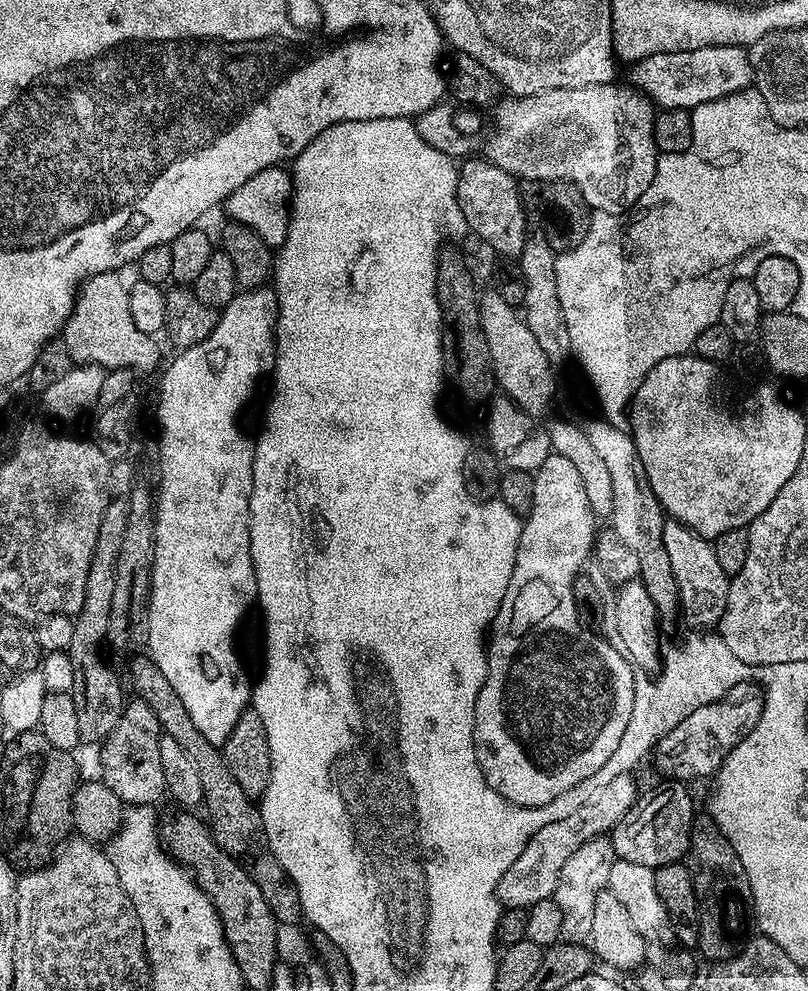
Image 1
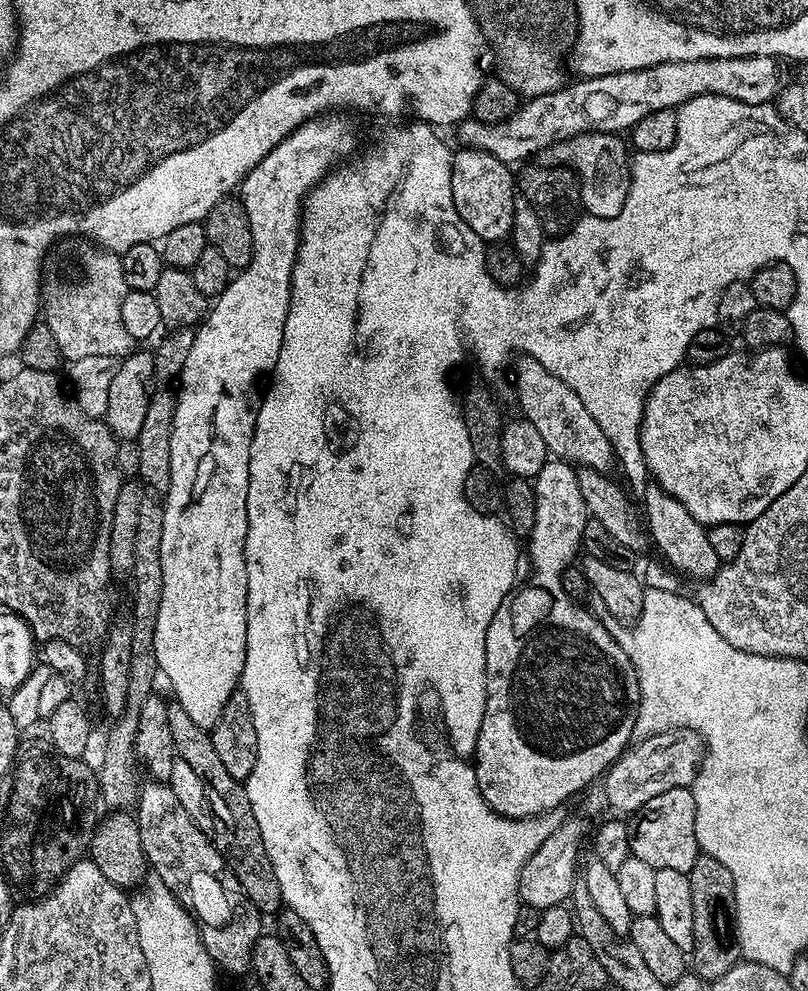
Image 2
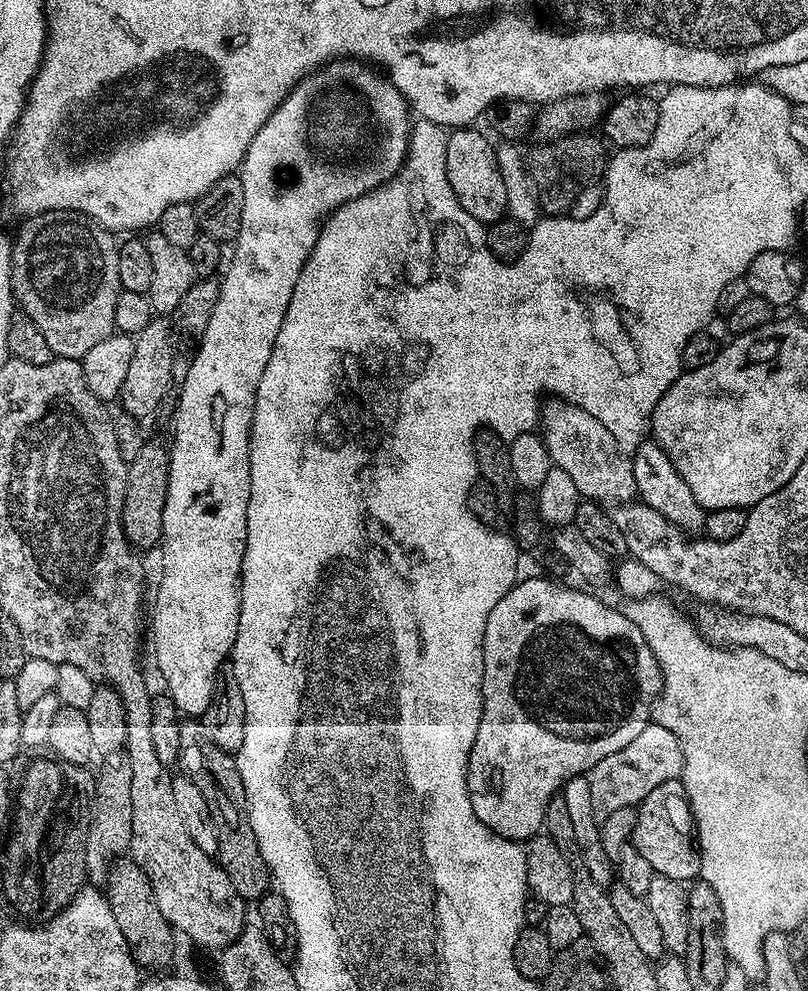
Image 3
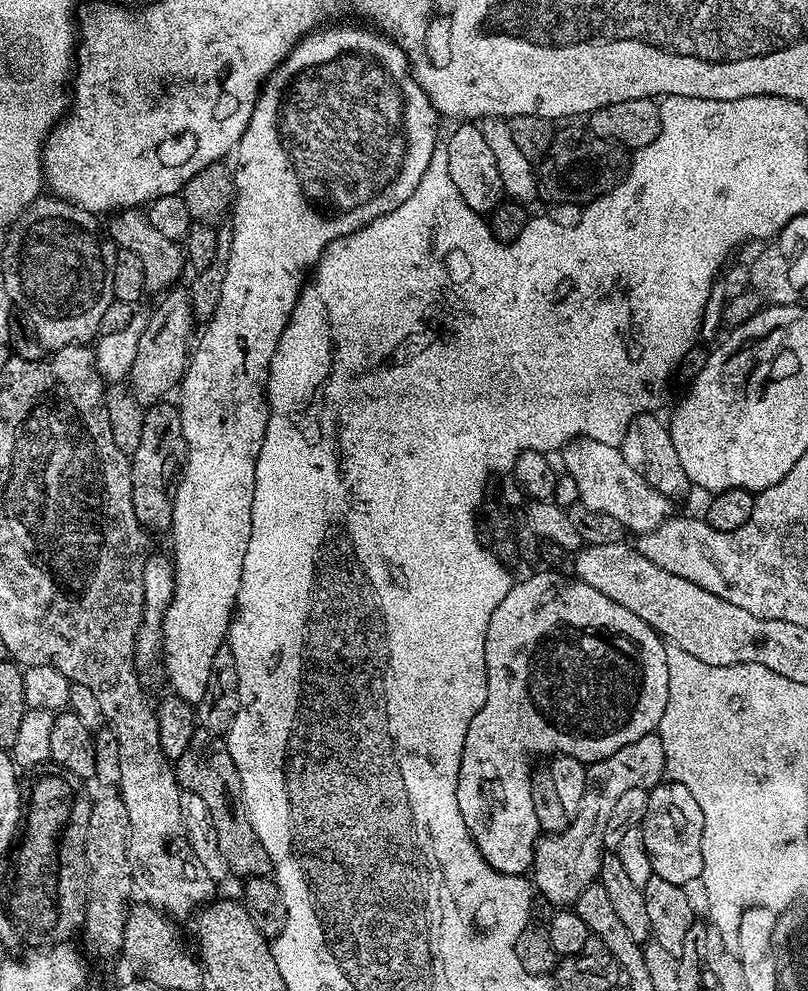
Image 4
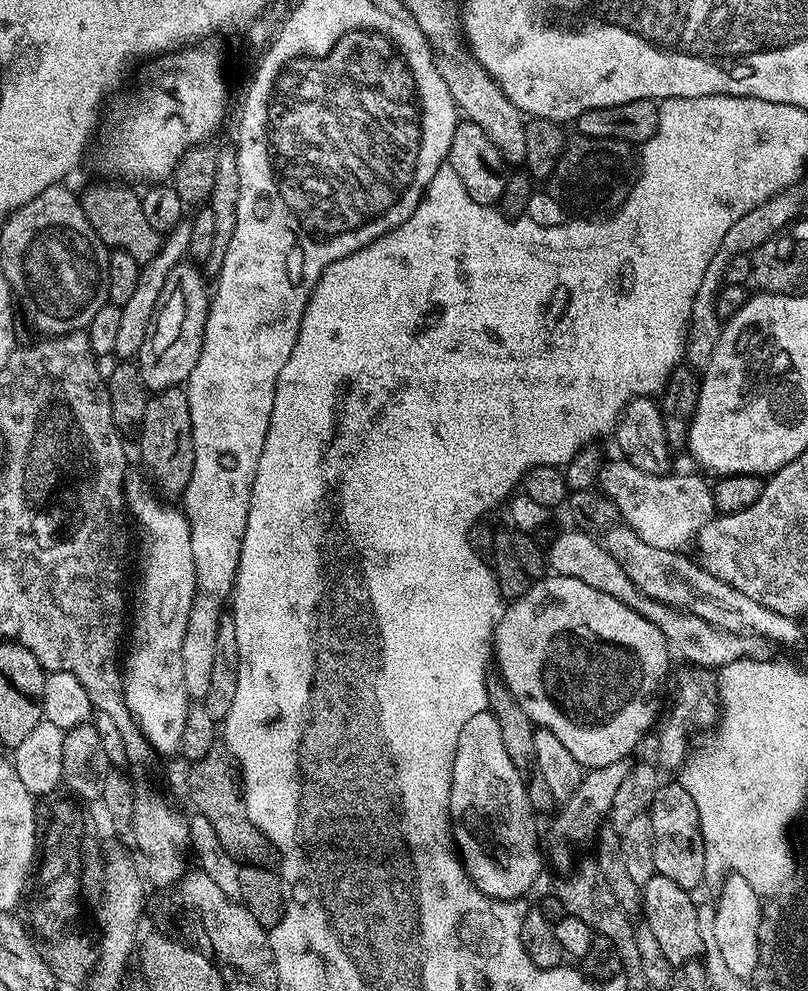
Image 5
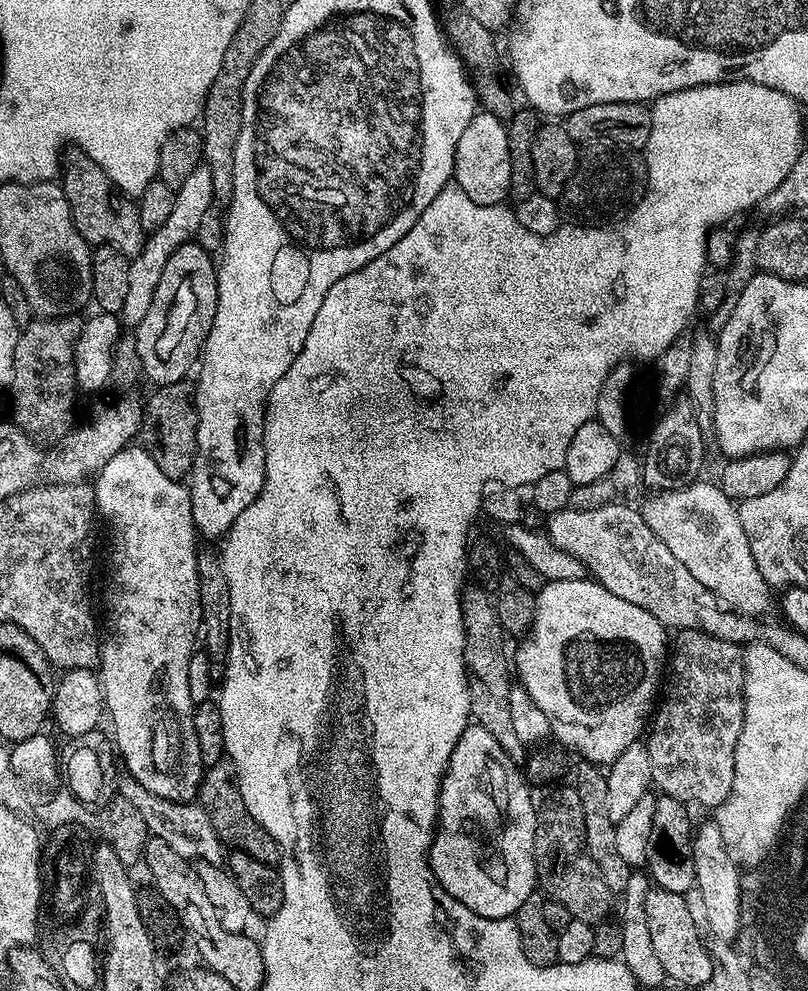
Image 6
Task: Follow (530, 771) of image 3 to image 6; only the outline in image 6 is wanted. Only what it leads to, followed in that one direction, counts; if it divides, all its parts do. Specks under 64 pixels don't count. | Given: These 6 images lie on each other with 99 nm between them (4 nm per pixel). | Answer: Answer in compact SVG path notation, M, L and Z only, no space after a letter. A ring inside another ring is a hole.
M591 578L549 580L539 592L535 593L535 598L536 609L532 627L517 643L521 644L516 648L516 656L514 652L514 672L515 675L516 672L520 675L519 687L524 688L526 694L530 694L530 698L534 698L538 710L542 710L542 714L546 714L546 718L550 718L552 736L560 739L570 751L577 752L581 761L597 766L613 764L618 758L618 754L622 754L622 750L626 750L626 746L637 743L649 727L650 717L654 712L654 701L657 699L656 687L660 684L660 671L663 668L665 671L666 653L670 648L670 640L664 637L667 636L666 629L658 622L658 618L654 618L654 614L646 614L646 610L642 610L642 606L634 606L634 602L626 602L626 598L618 598L618 594L610 594L610 590L606 590ZM475 722L469 723L464 733L458 738L458 742L454 746L454 754L450 754L448 768L444 771L444 776L440 780L440 811L432 845L428 851L428 865L432 868L432 875L436 877L437 884L444 887L446 894L450 894L455 900L462 902L462 906L474 910L474 914L491 920L507 920L515 917L516 912L522 906L522 902L526 902L526 898L530 898L530 894L537 891L538 888L536 859L534 858L537 805L534 800L532 804L532 796L528 793L528 788L524 785L524 780L520 777L520 772L516 768L519 768L517 761L510 759L506 750L502 750L502 746L498 746L498 742L494 742L494 734L490 734L490 730L486 730L482 725Z

